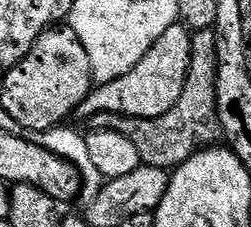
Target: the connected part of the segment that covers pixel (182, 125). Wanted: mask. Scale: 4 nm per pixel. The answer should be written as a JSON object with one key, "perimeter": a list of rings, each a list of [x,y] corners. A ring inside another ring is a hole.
{"perimeter":[[[197,30],[192,37],[192,51],[194,56],[190,58],[190,70],[188,71],[188,79],[184,83],[184,95],[180,95],[180,103],[176,103],[176,107],[172,107],[172,111],[168,111],[168,115],[160,115],[156,119],[140,119],[139,117],[112,115],[111,113],[97,113],[94,117],[89,118],[89,128],[93,131],[104,131],[105,129],[120,131],[120,135],[124,135],[132,143],[136,143],[136,147],[142,156],[143,165],[160,167],[167,171],[177,169],[198,150],[217,146],[222,137],[222,128],[216,111],[216,67],[218,66],[218,60],[216,59],[216,35],[214,30]]]}

